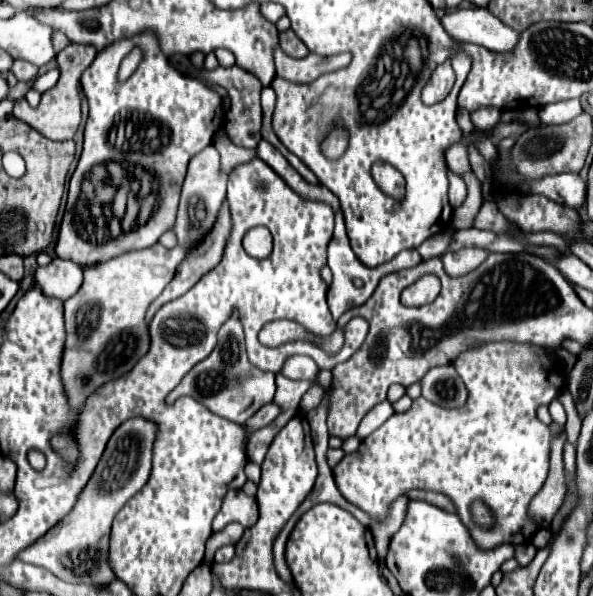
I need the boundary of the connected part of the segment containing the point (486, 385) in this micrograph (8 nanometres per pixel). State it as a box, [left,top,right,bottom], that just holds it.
[333,341,565,549]

